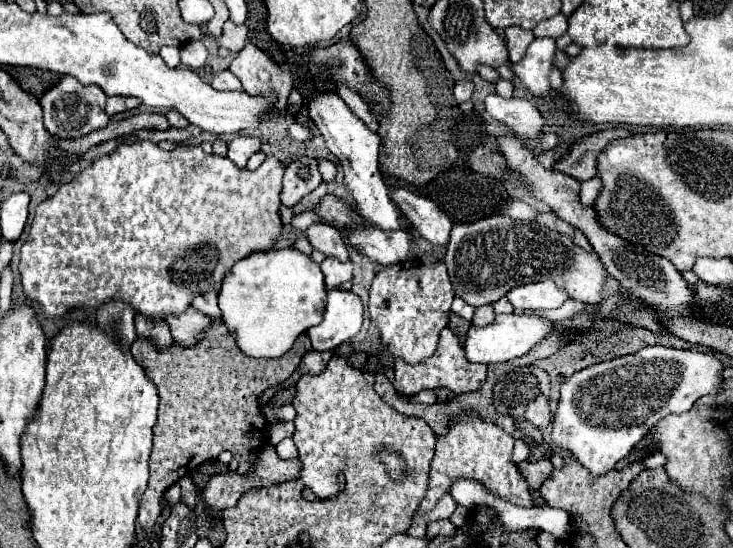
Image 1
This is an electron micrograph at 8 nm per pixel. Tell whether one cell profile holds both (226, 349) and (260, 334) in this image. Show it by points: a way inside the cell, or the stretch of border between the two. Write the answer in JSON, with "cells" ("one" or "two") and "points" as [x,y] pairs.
{"cells":"two","points":[[221,320],[228,328],[228,333],[236,340],[241,352],[244,352],[248,357],[258,359],[281,357],[294,346],[296,339],[300,335]]}

